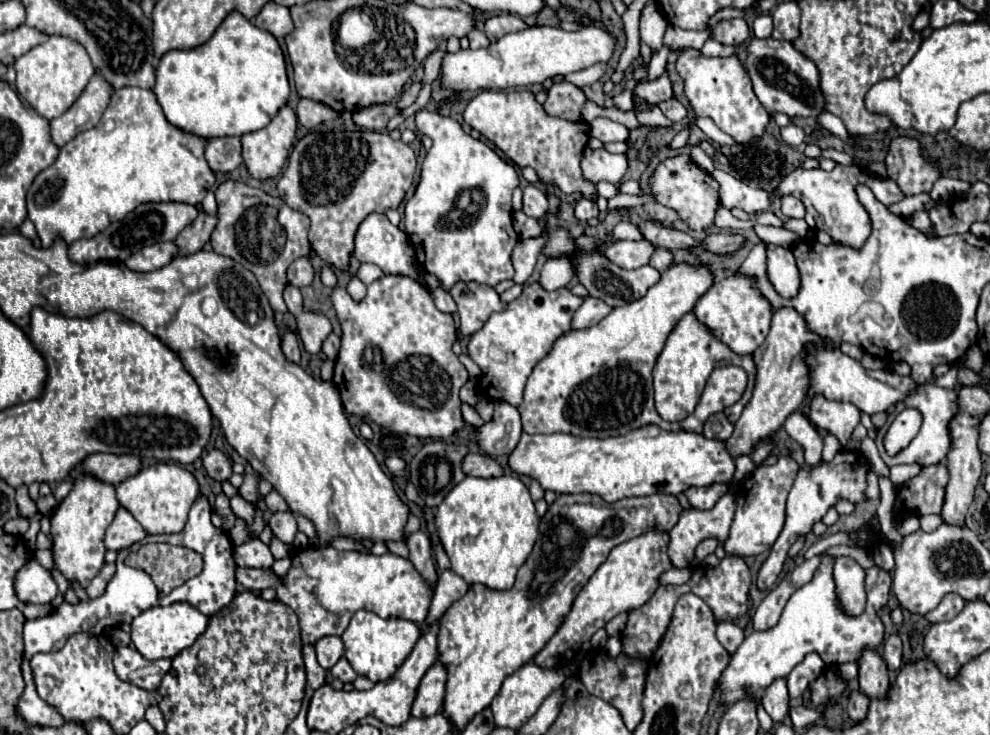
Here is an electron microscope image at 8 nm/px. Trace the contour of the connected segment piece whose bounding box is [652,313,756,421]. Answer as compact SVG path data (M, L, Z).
M686 313L676 323L672 333L668 335L666 345L664 345L662 353L658 355L656 365L652 369L656 413L664 421L684 421L696 409L710 371L714 371L716 367L722 367L722 365L742 367L748 375L748 383L750 385L754 383L756 367L752 363L752 357L750 355L740 357L740 355L728 351L728 347L724 347L724 343L720 343L706 327L700 327L700 323L696 323L696 317L692 313Z

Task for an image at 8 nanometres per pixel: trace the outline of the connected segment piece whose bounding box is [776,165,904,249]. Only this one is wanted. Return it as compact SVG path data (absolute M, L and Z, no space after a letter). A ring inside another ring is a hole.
M836 165L832 171L796 169L782 179L782 183L776 189L776 195L778 197L794 195L796 199L800 199L806 207L804 221L808 223L808 227L812 231L826 231L834 243L840 243L840 245L846 245L852 249L860 249L872 235L870 215L858 201L858 193L856 193L856 185L860 185L860 183L866 183L874 191L874 197L884 205L892 205L892 203L898 203L904 199L904 193L892 179L874 177L870 171L864 171L858 165L850 165L850 167Z

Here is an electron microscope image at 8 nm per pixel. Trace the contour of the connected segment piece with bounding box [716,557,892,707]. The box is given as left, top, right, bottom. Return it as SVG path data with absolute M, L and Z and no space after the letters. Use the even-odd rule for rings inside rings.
M822 557L820 567L814 571L810 583L802 585L786 603L782 617L776 627L768 631L752 633L744 639L744 643L736 649L736 655L730 657L730 663L722 671L716 681L716 691L720 693L720 705L732 705L746 697L746 693L760 693L764 691L774 679L782 679L798 665L804 655L818 653L826 665L840 665L840 663L854 663L866 649L876 649L884 641L884 625L878 617L878 609L882 609L888 601L892 575L884 569L872 567L866 569L866 593L868 603L866 611L858 617L844 615L838 607L838 599L834 593L834 579L832 579L832 557Z

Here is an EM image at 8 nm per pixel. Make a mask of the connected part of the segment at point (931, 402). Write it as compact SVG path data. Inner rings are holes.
M922 383L922 385L918 385L914 391L908 393L908 397L906 397L904 401L900 401L900 403L896 405L896 411L888 416L884 427L878 429L876 445L878 445L878 453L880 453L882 461L884 461L888 467L900 465L900 463L920 463L922 467L926 467L926 465L934 465L934 463L944 461L946 455L948 455L948 451L950 451L950 447L952 447L952 437L950 437L948 425L950 425L950 421L954 419L954 415L958 413L958 409L960 409L960 407L958 407L958 389L956 389L956 387L954 387L954 389L942 389L942 387L932 385L932 383ZM904 407L916 407L918 411L922 411L924 421L922 421L920 433L910 441L910 445L908 445L906 449L902 449L900 453L896 453L894 457L890 457L890 455L886 453L886 449L884 449L884 445L882 445L882 439L884 439L884 435L886 435L886 431L888 431L896 413L900 413Z

